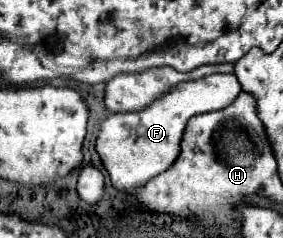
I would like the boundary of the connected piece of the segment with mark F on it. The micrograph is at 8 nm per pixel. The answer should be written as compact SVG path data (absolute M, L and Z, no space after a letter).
M213 74L199 78L197 82L183 82L177 90L169 90L165 98L157 98L149 110L137 110L137 114L111 114L103 120L95 144L103 166L111 176L111 184L117 190L129 192L165 172L179 156L179 142L187 120L195 114L223 110L239 92L241 86L235 74Z

